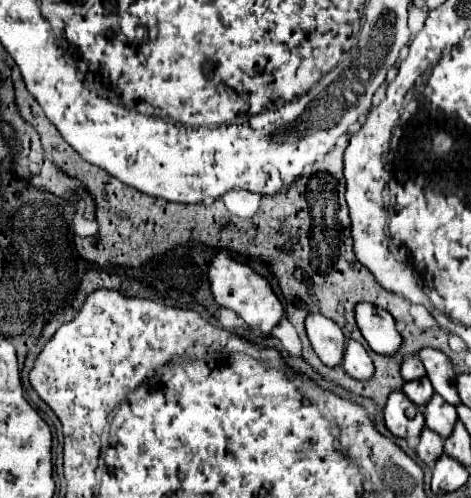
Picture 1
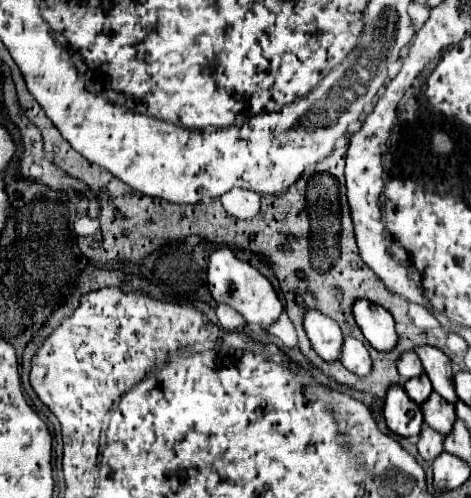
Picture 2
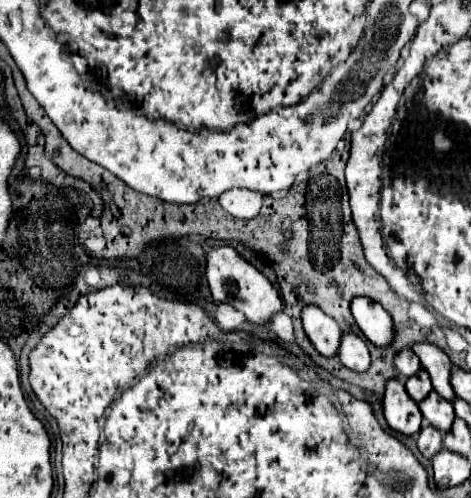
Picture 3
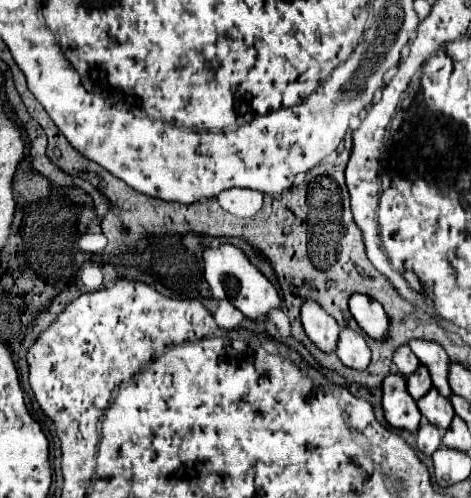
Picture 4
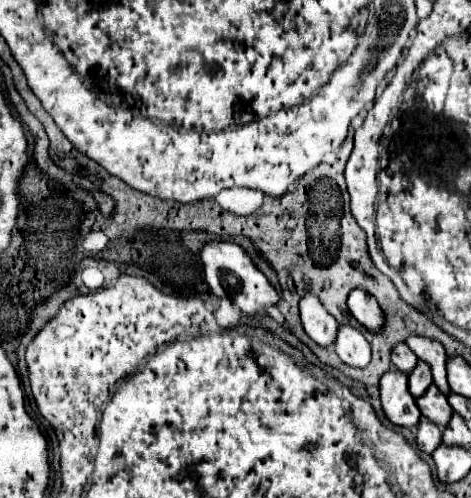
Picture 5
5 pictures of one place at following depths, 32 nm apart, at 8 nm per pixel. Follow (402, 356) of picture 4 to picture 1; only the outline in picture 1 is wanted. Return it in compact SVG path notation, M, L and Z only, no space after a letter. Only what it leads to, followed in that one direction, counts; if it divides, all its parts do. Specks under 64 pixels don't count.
M410 356L410 358L406 358L406 360L402 362L402 366L400 366L400 372L402 372L404 382L420 380L420 378L426 376L426 370L424 370L424 366L422 366L422 362L420 362L418 356Z

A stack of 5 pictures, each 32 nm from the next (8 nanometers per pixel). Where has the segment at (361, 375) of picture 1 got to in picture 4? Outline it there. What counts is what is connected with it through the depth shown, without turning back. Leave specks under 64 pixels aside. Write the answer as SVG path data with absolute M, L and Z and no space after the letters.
M342 330L336 346L336 354L344 366L354 370L366 370L370 364L370 348L362 334L354 330Z

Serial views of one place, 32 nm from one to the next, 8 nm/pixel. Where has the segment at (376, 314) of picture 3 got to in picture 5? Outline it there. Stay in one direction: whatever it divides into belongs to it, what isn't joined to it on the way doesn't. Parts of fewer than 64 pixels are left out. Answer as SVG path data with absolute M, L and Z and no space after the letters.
M352 290L348 296L348 308L352 312L352 316L372 334L382 334L382 328L386 324L384 312L380 308L380 304L376 302L374 296L360 292L360 290Z

